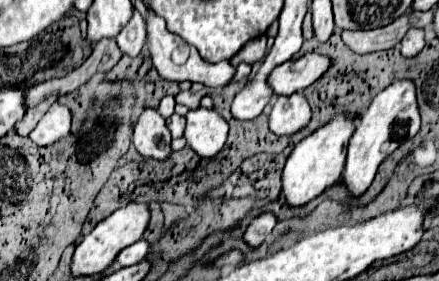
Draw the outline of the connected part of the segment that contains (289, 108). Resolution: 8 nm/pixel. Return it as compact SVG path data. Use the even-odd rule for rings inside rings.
M294 93L288 97L278 97L270 113L270 131L278 137L294 135L310 123L310 105L302 93Z

